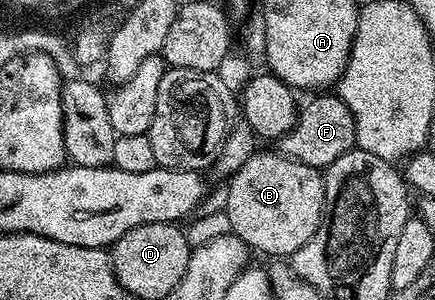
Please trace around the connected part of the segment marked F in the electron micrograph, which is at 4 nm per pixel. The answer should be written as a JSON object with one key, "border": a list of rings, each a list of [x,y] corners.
{"border":[[[320,92],[309,98],[312,99],[305,106],[303,103],[299,107],[294,128],[279,138],[278,150],[287,158],[296,158],[302,164],[326,168],[334,164],[338,156],[356,146],[354,116],[335,92]]]}

